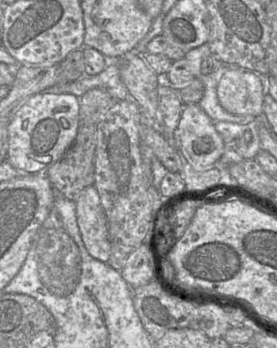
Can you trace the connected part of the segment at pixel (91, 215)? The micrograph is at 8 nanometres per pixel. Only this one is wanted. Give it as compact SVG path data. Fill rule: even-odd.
M94 185L84 189L76 200L76 217L81 238L88 253L94 259L107 263L110 257L108 226Z

